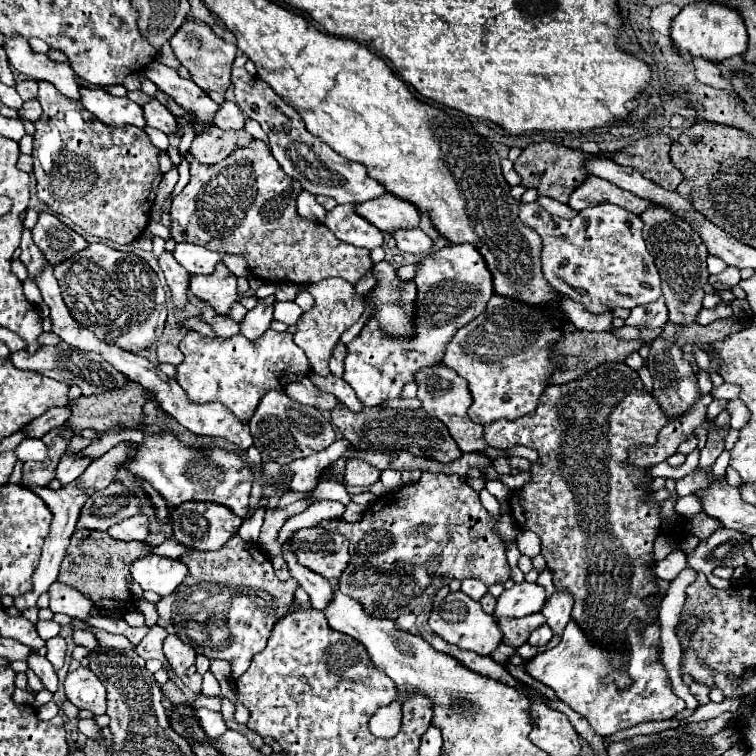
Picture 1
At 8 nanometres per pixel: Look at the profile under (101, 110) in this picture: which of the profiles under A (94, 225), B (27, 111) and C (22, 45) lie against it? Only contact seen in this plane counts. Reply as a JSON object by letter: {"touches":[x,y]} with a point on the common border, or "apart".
{"A":{"touches":[104,122]},"B":"apart","C":{"touches":[80,92]}}

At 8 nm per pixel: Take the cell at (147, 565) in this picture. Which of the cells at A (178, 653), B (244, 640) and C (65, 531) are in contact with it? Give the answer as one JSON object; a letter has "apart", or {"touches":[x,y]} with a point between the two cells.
{"A":"apart","B":{"touches":[181,581]},"C":"apart"}

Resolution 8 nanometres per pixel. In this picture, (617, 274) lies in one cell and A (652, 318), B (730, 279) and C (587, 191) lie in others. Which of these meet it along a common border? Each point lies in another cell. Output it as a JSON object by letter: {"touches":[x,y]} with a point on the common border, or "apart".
{"A":{"touches":[646,303]},"B":"apart","C":{"touches":[614,205]}}

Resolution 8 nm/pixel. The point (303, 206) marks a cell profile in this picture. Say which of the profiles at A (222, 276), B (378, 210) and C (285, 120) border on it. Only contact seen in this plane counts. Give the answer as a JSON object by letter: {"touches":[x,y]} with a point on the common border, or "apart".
{"A":"apart","B":"apart","C":{"touches":[309,192]}}

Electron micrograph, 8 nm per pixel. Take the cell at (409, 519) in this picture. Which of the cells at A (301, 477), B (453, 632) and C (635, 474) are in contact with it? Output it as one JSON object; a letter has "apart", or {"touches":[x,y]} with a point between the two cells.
{"A":"apart","B":{"touches":[448,642]},"C":{"touches":[514,520]}}

